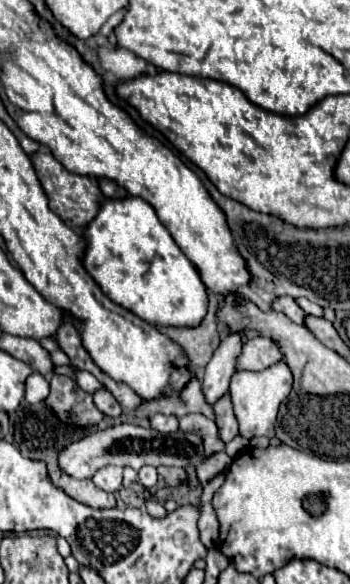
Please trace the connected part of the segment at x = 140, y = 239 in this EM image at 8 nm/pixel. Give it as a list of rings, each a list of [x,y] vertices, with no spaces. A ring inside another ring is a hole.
[[[101,199],[101,207],[85,227],[83,237],[83,267],[117,305],[153,325],[195,327],[205,317],[207,291],[203,281],[157,219],[153,207],[143,199]]]

